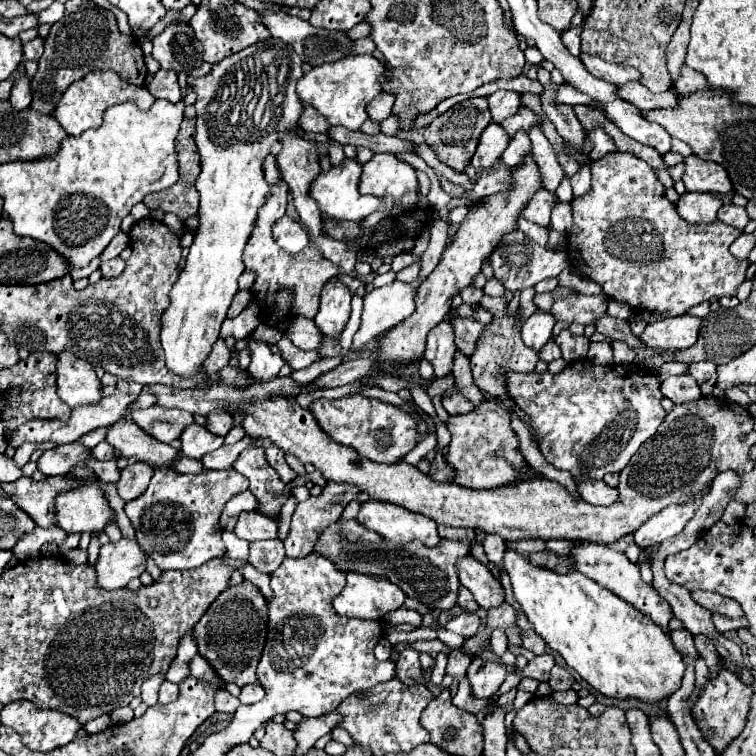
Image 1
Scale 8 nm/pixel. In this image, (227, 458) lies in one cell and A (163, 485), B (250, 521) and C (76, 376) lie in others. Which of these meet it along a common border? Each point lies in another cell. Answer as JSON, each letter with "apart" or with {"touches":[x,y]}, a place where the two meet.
{"A":{"touches":[218,469]},"B":"apart","C":"apart"}

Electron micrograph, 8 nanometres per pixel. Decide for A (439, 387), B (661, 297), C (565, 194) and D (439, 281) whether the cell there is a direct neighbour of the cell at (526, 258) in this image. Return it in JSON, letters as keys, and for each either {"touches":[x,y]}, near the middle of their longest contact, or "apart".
{"A":"apart","B":{"touches":[567,257]},"C":"apart","D":{"touches":[499,242]}}

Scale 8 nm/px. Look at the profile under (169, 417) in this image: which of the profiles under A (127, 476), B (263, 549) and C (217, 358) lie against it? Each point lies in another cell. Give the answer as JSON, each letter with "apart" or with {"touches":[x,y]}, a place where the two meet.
{"A":"apart","B":"apart","C":"apart"}

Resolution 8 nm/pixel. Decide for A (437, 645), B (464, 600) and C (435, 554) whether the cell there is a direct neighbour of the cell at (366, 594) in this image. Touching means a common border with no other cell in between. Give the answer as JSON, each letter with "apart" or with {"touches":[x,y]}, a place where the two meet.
{"A":"apart","B":"apart","C":{"touches":[363,573]}}

